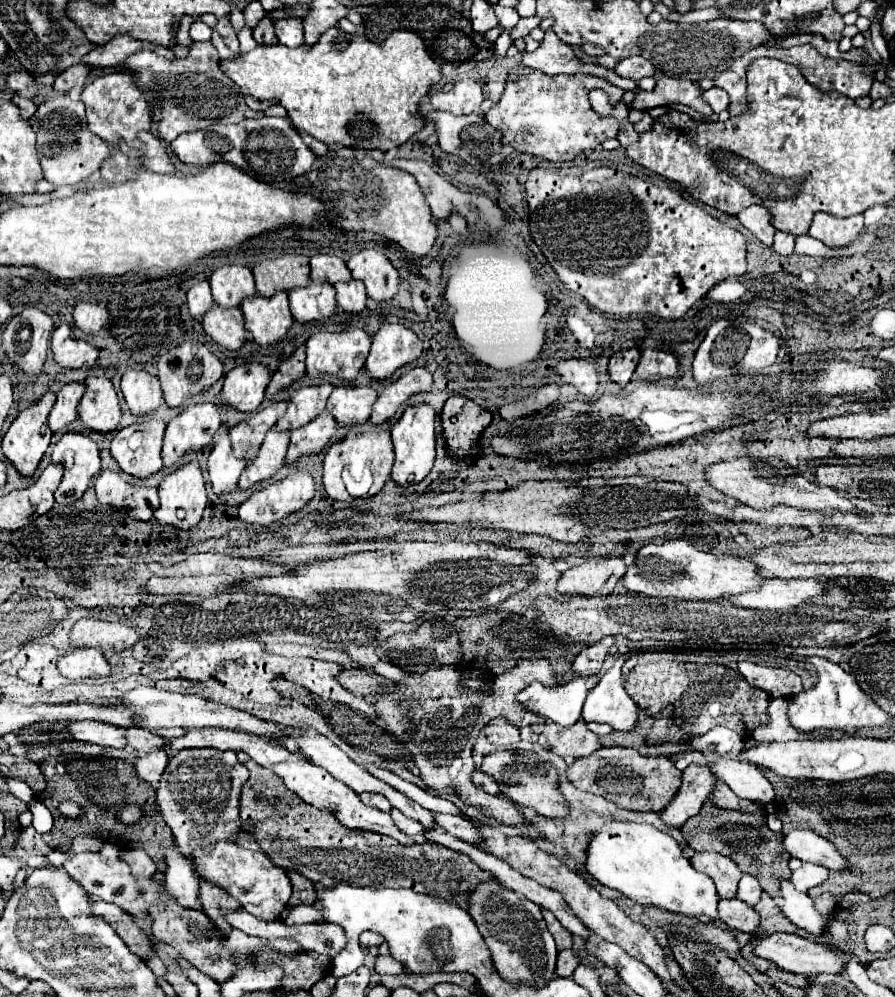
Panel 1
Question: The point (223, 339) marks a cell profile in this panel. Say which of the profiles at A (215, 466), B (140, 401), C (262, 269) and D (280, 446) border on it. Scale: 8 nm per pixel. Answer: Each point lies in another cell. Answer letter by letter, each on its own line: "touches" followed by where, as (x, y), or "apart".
A: apart
B: apart
C: apart
D: apart

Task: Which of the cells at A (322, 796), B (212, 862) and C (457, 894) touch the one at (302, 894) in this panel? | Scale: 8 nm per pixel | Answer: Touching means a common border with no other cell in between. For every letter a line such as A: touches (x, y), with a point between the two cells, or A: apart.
A: apart
B: touches (291, 887)
C: touches (303, 875)

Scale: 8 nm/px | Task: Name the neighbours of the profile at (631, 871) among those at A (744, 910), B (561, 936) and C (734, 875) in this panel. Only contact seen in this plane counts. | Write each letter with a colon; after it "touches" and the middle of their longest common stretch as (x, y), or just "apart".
A: touches (717, 910)
B: apart
C: touches (706, 875)

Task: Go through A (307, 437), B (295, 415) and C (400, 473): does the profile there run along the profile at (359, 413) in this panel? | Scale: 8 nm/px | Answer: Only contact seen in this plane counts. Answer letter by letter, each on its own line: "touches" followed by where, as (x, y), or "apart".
A: touches (332, 416)
B: touches (328, 397)
C: apart

